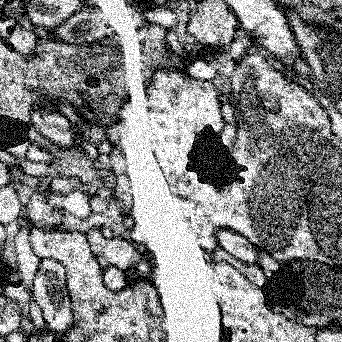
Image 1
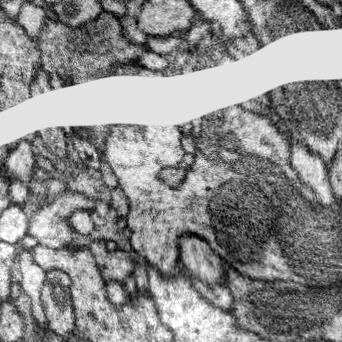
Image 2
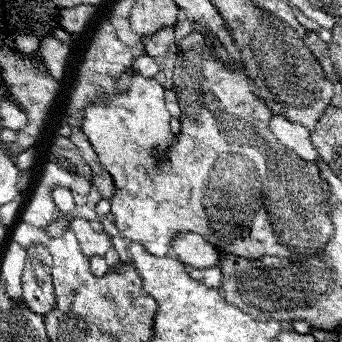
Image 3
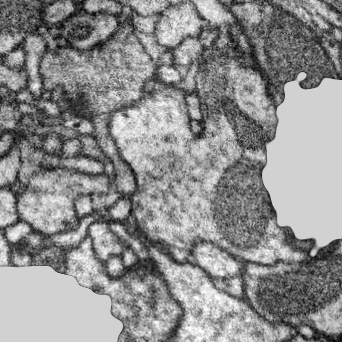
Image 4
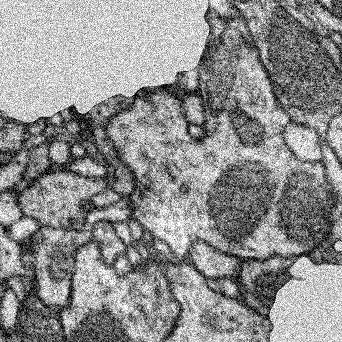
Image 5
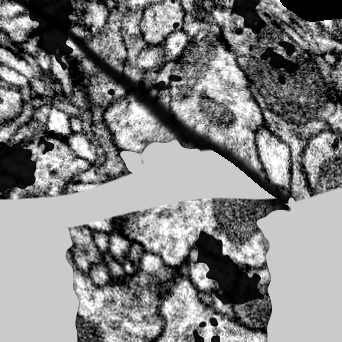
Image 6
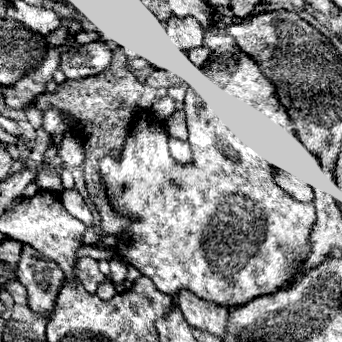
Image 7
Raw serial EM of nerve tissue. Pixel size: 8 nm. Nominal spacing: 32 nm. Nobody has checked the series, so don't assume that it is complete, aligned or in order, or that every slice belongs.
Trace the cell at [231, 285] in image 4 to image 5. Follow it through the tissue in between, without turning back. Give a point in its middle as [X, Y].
[225, 286]

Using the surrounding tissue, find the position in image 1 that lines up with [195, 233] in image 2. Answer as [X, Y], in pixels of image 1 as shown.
[237, 230]

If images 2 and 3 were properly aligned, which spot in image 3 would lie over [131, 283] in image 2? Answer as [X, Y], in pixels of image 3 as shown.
[114, 258]

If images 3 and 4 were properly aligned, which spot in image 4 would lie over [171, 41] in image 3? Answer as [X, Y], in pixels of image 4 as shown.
[194, 54]

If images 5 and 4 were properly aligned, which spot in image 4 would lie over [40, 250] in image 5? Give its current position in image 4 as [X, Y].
[34, 251]

